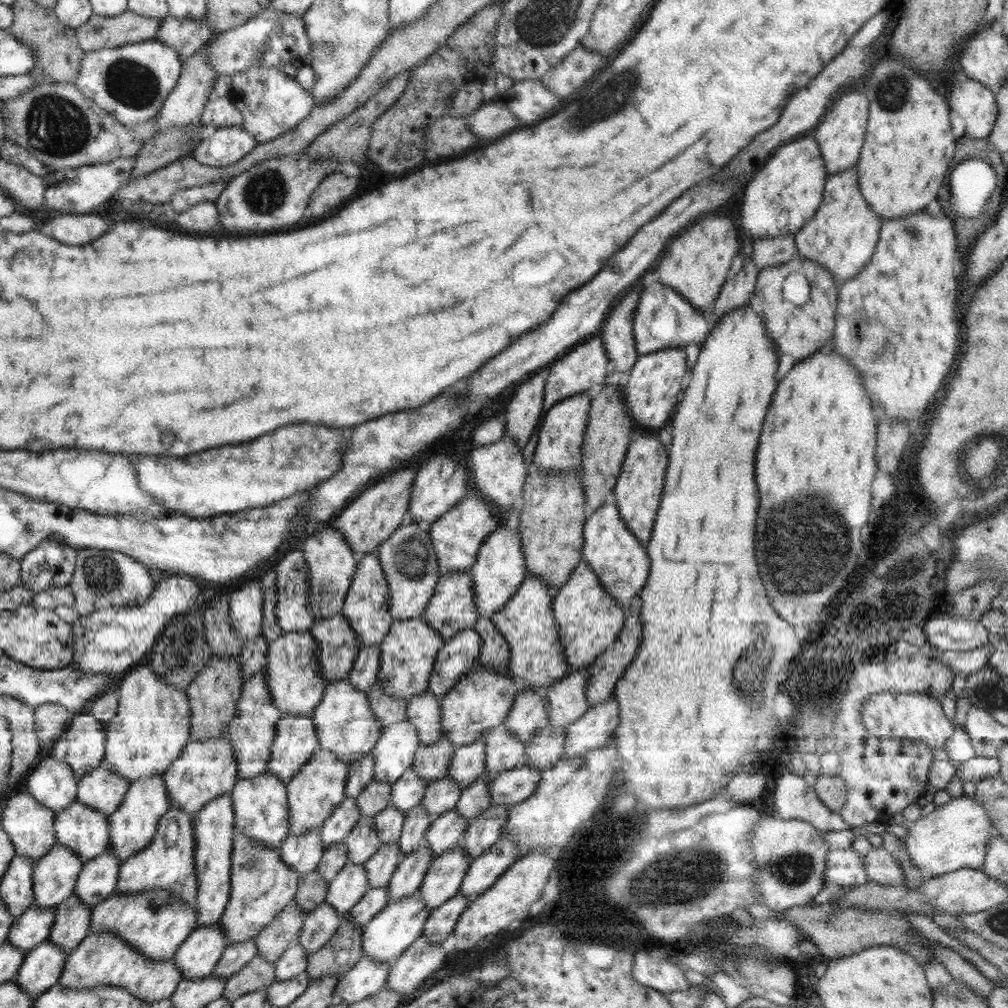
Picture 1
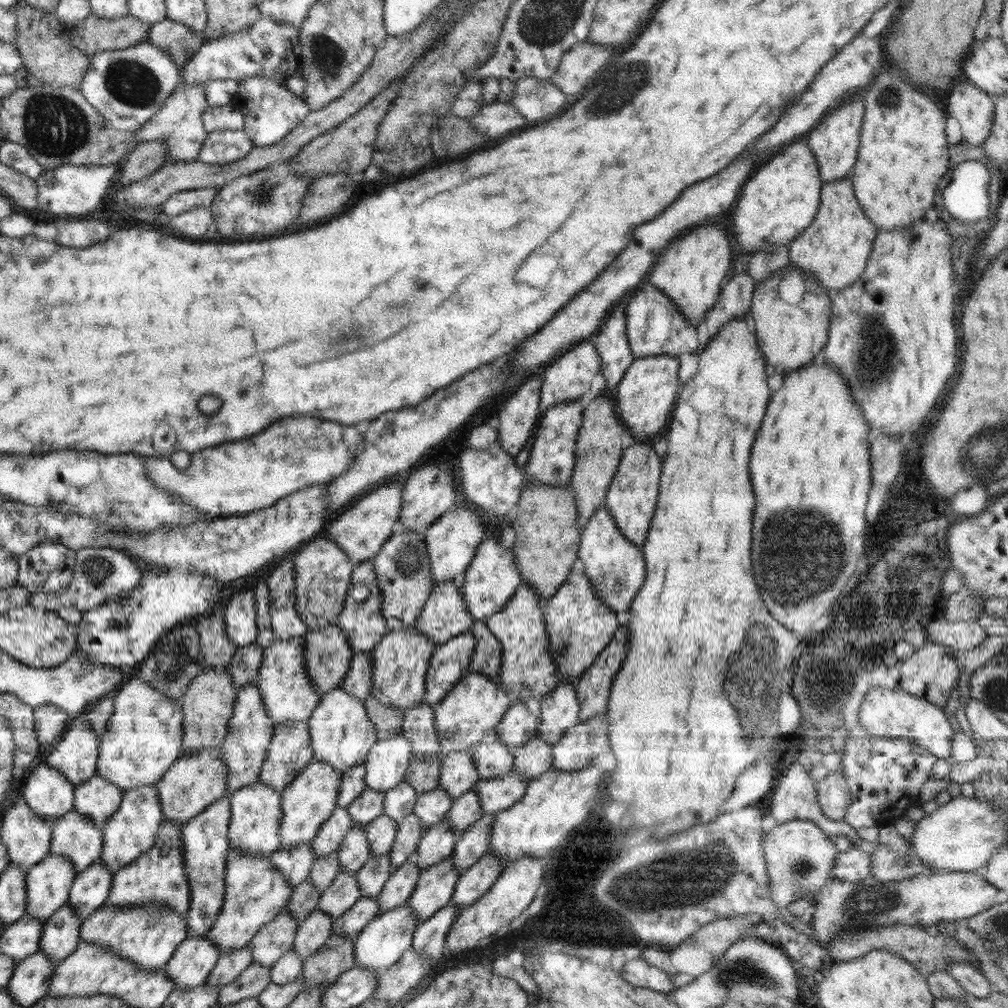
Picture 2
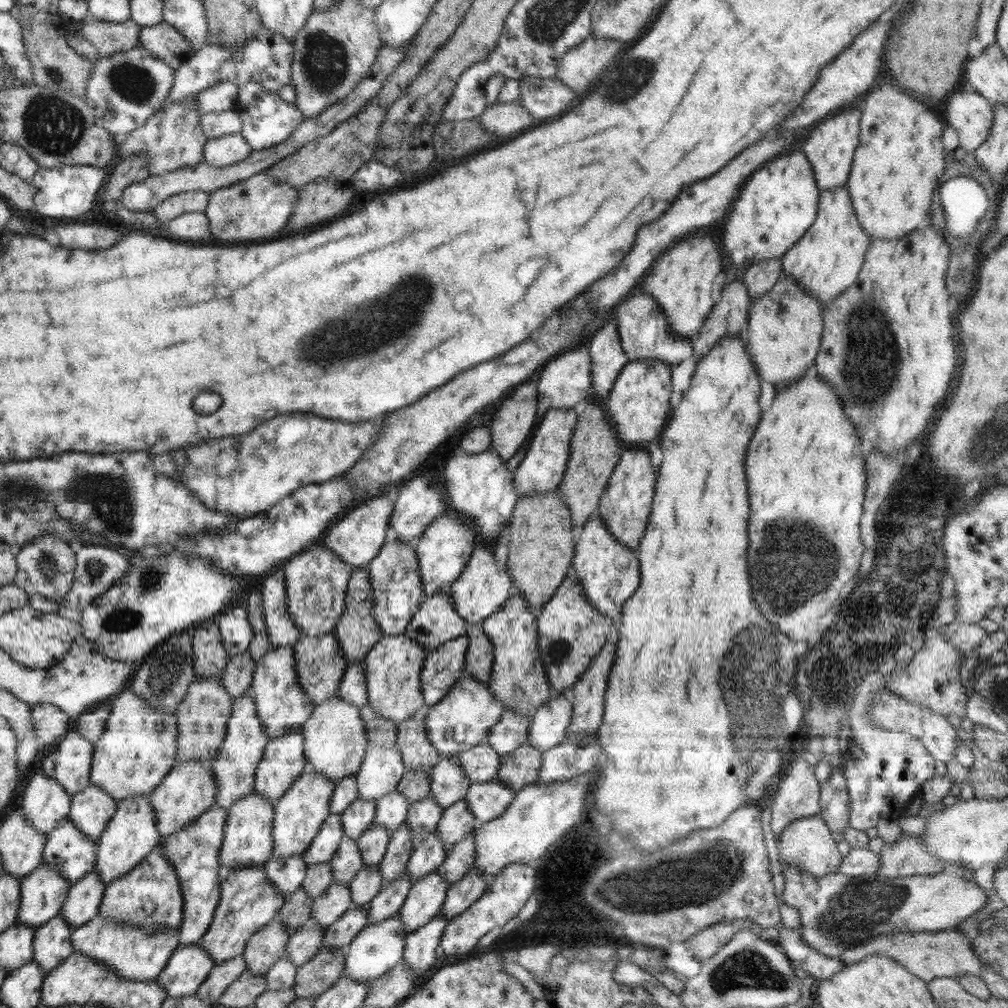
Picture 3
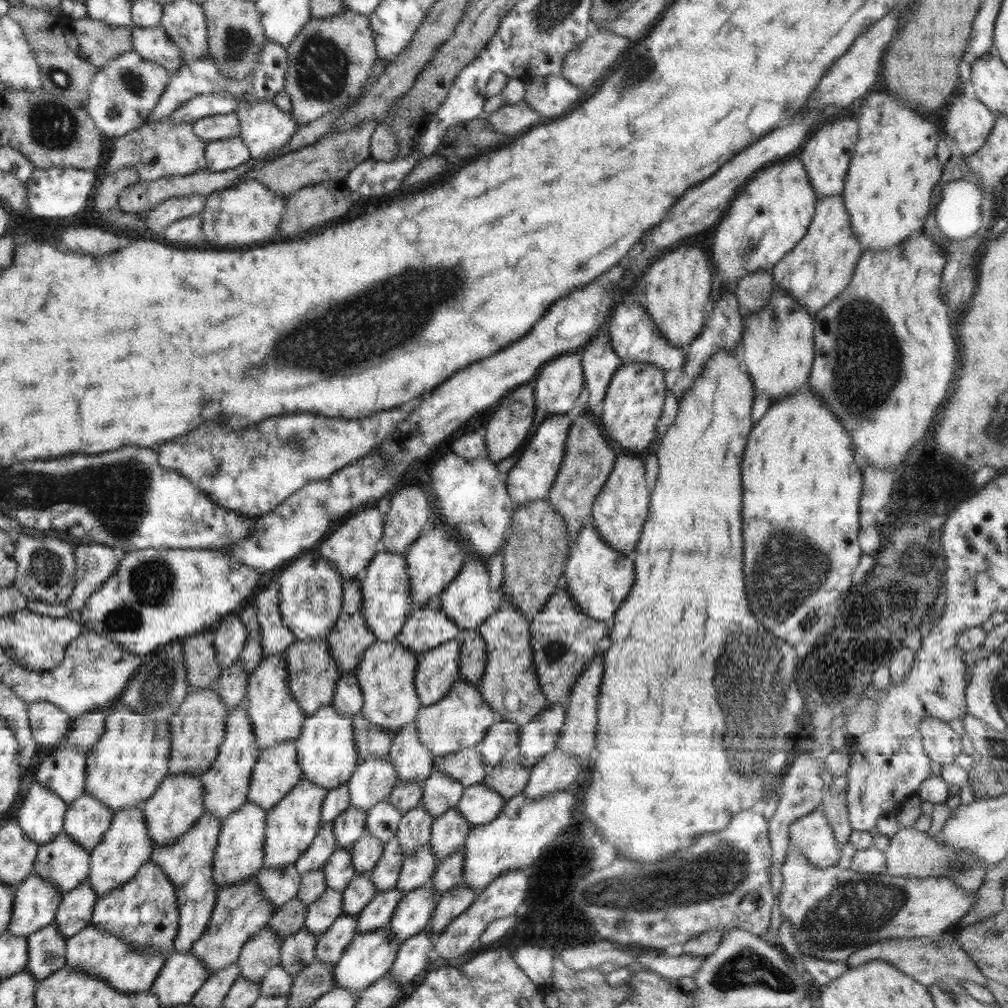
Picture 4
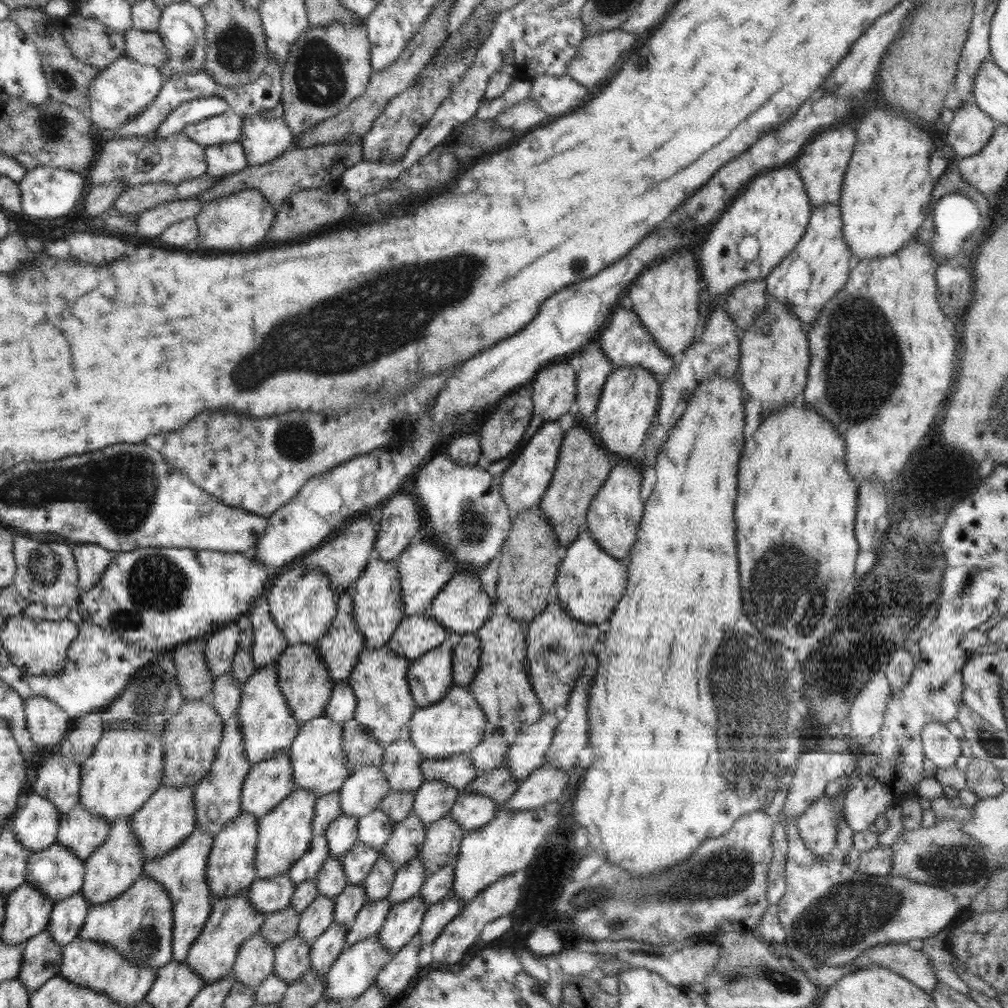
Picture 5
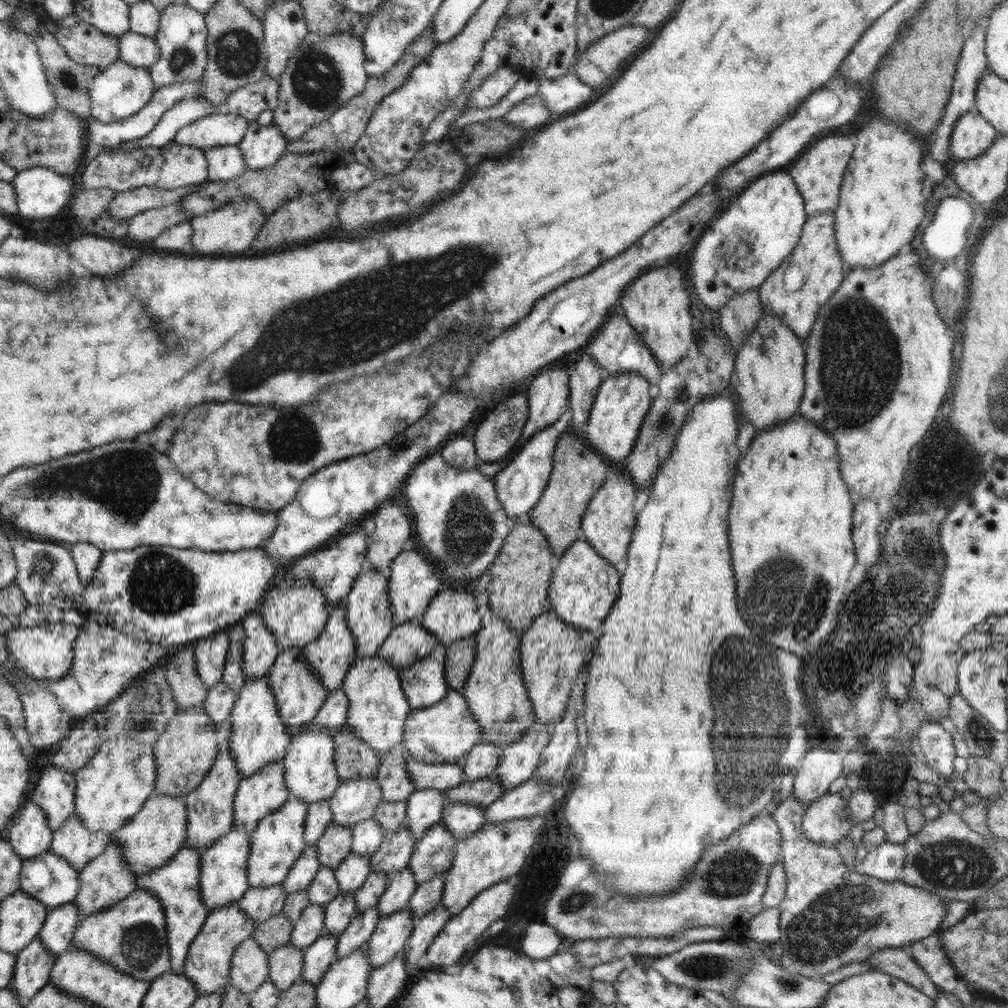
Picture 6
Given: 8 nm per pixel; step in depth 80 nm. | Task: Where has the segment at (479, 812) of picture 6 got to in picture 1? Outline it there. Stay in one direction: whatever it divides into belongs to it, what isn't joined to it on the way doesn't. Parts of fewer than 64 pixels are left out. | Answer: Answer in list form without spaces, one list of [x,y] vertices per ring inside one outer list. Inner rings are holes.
[[[524,766],[504,770],[490,781],[491,804],[515,805],[527,799],[538,788],[542,770]]]

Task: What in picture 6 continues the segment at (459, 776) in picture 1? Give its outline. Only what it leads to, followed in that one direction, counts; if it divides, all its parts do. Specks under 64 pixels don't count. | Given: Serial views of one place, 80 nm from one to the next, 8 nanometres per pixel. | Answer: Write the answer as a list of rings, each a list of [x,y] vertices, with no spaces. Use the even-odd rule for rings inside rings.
[[[422,789],[415,791],[407,800],[407,828],[415,838],[422,838],[434,824],[440,822],[446,801],[446,791]]]

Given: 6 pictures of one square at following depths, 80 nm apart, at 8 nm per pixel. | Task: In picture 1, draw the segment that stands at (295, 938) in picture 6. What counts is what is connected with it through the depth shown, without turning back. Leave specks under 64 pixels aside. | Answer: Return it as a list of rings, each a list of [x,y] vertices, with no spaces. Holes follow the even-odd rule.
[[[346,863],[334,880],[329,882],[325,902],[344,916],[369,889],[368,877],[363,864]]]

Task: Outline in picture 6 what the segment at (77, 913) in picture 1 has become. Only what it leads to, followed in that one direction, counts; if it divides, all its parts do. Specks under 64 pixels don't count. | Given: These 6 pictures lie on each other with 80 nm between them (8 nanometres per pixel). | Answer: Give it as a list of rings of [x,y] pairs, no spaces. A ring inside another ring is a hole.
[[[37,936],[17,952],[9,988],[15,992],[20,1001],[29,1000],[48,984],[50,971],[56,959],[57,957],[51,956]]]

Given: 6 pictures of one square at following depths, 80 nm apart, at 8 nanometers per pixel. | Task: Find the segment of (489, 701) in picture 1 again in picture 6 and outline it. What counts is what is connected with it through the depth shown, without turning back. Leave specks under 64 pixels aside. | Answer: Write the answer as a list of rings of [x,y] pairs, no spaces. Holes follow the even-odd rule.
[[[450,690],[437,704],[427,707],[426,709],[412,709],[404,724],[403,744],[411,758],[426,764],[448,764],[463,760],[469,750],[477,744],[483,742],[482,727],[476,723],[474,715],[468,709],[466,697],[457,691]]]

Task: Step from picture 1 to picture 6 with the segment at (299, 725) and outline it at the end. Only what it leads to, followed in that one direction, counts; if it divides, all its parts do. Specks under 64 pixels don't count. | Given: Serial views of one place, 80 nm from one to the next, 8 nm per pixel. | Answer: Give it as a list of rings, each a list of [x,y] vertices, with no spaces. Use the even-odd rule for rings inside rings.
[[[283,761],[267,764],[252,776],[242,777],[236,790],[233,828],[252,833],[258,821],[276,812],[291,798],[284,785]]]

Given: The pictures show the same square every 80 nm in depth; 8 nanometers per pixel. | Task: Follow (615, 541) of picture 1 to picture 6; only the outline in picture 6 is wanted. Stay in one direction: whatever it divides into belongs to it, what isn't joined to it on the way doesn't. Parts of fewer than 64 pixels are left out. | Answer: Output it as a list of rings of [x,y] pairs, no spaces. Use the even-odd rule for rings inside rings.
[[[585,540],[574,541],[558,558],[549,582],[550,609],[566,624],[603,633],[603,620],[614,606],[620,590],[620,574],[614,565],[604,560]]]

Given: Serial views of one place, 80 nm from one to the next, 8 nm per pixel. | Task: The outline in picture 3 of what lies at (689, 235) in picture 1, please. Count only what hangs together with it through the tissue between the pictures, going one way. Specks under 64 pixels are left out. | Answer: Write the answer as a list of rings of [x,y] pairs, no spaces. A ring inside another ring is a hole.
[[[698,234],[700,236],[689,236],[678,242],[676,245],[663,253],[638,284],[640,292],[650,295],[656,299],[656,303],[660,305],[661,311],[666,315],[671,332],[675,336],[685,336],[692,338],[697,330],[700,330],[710,311],[715,306],[712,300],[714,288],[714,279],[722,270],[723,246],[720,241],[716,240],[712,234]]]

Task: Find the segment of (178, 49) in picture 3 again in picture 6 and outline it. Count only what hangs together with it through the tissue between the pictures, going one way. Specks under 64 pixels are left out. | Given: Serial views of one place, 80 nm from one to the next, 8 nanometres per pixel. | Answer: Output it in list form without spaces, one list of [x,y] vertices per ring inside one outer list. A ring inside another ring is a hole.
[[[131,30],[119,37],[119,60],[130,66],[149,67],[159,59],[159,48],[154,38]]]

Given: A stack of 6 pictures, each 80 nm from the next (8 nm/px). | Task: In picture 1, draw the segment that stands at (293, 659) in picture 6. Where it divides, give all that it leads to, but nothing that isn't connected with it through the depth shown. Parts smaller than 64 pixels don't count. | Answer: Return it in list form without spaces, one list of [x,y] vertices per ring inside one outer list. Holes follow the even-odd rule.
[[[338,612],[326,620],[316,621],[309,631],[320,646],[318,662],[324,681],[330,685],[346,679],[363,645],[344,613]]]

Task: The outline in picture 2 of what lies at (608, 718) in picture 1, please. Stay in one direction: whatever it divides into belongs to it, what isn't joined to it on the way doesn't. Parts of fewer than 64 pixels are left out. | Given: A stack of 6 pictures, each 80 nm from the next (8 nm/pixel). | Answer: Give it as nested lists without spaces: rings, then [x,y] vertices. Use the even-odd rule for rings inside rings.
[[[606,710],[604,715],[596,715],[596,717],[584,721],[582,724],[578,723],[568,728],[563,734],[563,737],[553,744],[551,766],[557,768],[557,770],[562,770],[562,772],[572,772],[572,770],[586,768],[598,754],[611,750],[607,727],[608,710]]]

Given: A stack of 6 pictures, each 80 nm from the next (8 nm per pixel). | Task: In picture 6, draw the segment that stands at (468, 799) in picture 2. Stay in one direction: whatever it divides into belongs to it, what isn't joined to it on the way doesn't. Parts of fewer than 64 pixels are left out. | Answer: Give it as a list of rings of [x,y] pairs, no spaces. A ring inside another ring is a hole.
[[[441,821],[432,825],[425,832],[425,835],[414,845],[412,856],[407,864],[407,867],[413,872],[418,885],[424,884],[425,882],[432,880],[435,876],[447,872],[454,858],[456,843],[457,840],[446,828],[446,825],[441,824]]]

